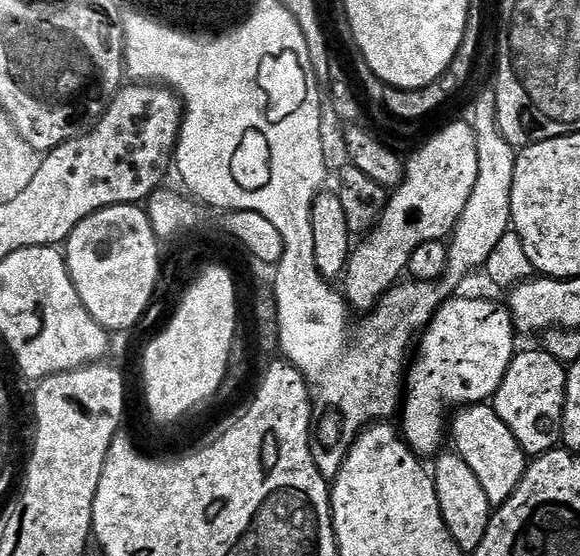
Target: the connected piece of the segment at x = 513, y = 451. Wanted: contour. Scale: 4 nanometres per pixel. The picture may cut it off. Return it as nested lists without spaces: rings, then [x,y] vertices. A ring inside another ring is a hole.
[[[492,404],[466,405],[458,408],[451,417],[452,448],[475,471],[475,479],[479,479],[487,503],[491,507],[499,507],[511,499],[513,492],[519,487],[527,468],[527,455],[520,443],[511,435],[511,427],[499,419]]]

